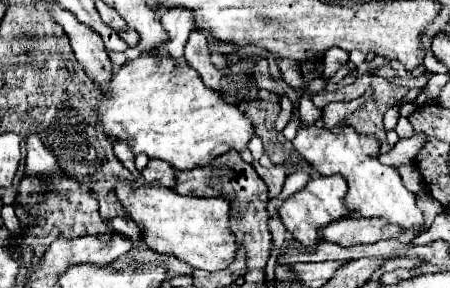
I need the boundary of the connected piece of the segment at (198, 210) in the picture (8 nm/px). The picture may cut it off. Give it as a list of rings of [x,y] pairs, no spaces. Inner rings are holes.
[[[117,186],[117,196],[131,216],[143,228],[143,242],[167,256],[175,256],[193,268],[221,270],[227,268],[237,256],[237,240],[229,226],[229,200],[227,198],[197,198],[181,196],[163,186]]]

